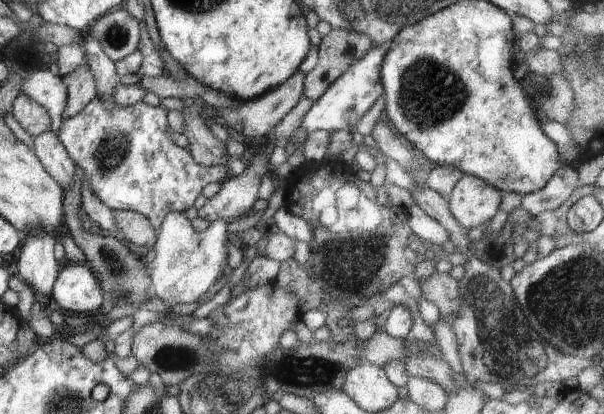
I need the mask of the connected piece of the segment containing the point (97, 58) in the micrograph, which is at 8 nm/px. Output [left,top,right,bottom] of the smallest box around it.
[82,33,120,108]

